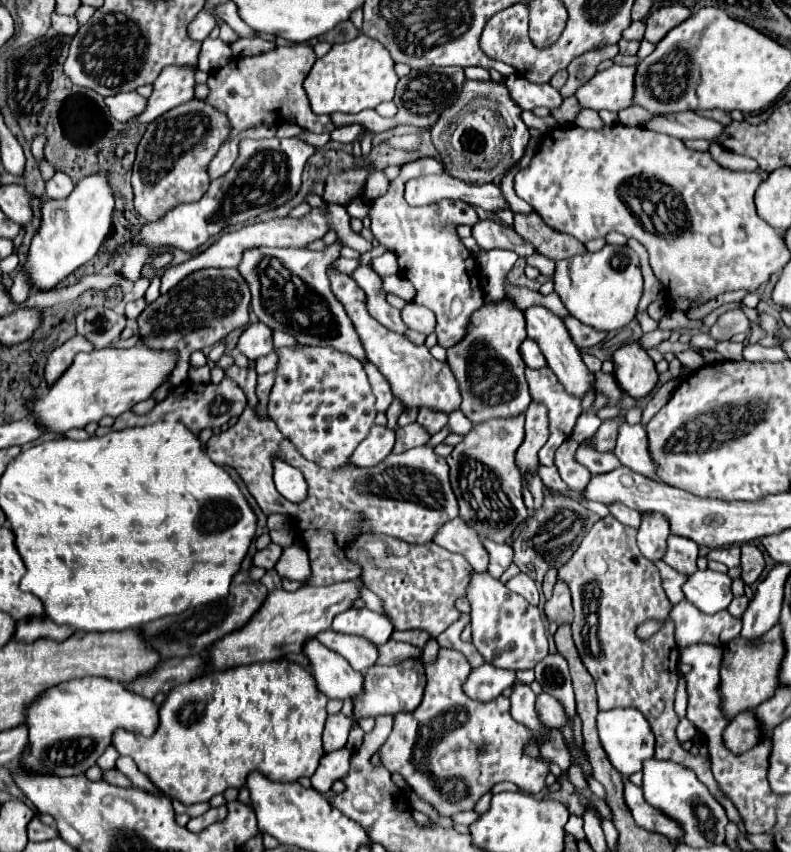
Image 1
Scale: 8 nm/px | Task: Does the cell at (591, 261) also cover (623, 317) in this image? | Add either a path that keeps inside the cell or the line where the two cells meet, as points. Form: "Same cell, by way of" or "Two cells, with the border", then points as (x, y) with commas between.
Same cell, by way of (600, 292)

